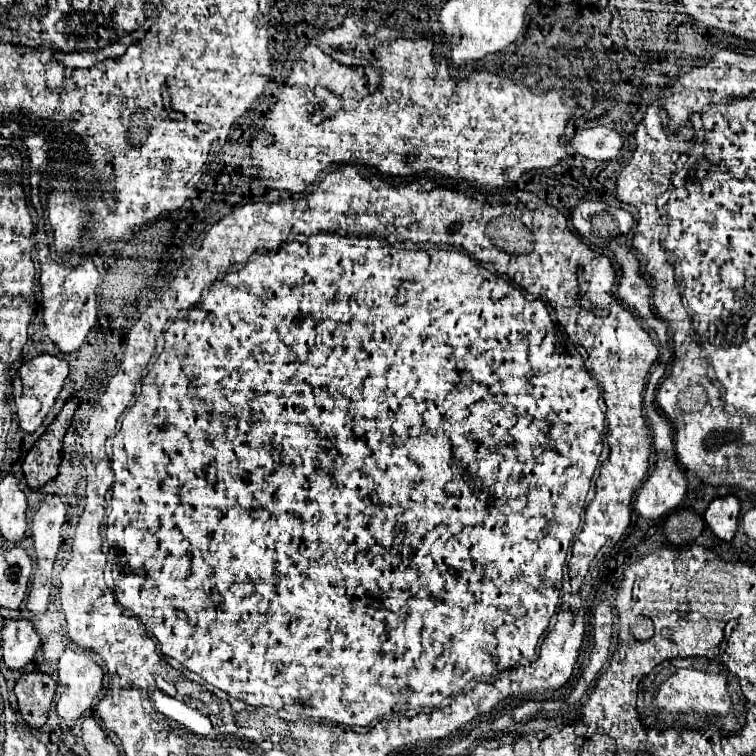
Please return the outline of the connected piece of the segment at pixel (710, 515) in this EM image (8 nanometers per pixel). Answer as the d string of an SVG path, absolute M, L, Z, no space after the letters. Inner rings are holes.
M730 494L724 498L716 498L710 504L704 514L704 520L720 540L732 540L738 528L738 514L740 514L740 500Z

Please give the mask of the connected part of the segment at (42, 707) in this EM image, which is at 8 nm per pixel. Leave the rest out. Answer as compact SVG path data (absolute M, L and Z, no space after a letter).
M42 672L22 674L16 682L14 692L24 722L30 728L42 728L46 724L48 710L56 692L56 682L52 680L52 676Z

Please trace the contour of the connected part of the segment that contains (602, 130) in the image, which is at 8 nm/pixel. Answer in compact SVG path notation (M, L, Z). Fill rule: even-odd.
M596 126L576 132L570 144L580 156L602 162L618 158L618 152L622 148L622 138L610 126Z

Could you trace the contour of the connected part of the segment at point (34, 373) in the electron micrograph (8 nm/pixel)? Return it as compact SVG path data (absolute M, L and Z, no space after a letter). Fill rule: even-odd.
M40 354L40 356L32 358L30 362L22 364L18 376L24 382L24 390L22 390L22 396L16 398L16 416L18 416L18 424L20 424L22 432L34 434L40 428L44 416L50 412L50 408L60 392L60 386L64 386L68 370L70 368L68 368L66 360L60 360L60 358L50 356L50 354Z

